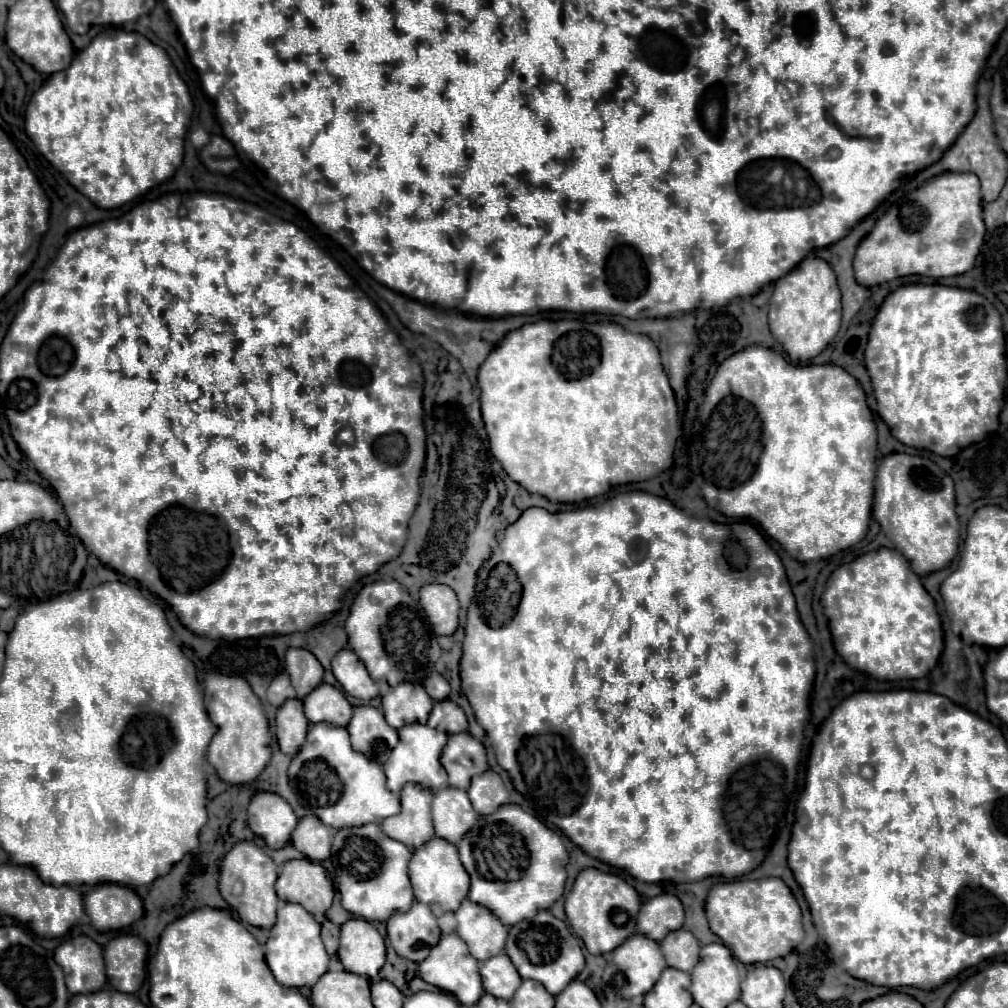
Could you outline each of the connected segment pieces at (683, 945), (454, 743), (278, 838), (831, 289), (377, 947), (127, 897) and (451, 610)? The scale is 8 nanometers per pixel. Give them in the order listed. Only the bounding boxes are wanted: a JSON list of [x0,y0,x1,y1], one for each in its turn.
[[660,930,700,972],[442,732,488,790],[248,792,298,848],[768,258,842,362],[338,918,386,978],[84,884,144,930],[420,584,460,636]]

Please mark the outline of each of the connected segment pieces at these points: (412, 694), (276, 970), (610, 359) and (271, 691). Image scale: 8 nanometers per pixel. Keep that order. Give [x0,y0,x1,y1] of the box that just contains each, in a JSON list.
[[382,682,434,728],[264,904,330,988],[478,320,681,504],[268,672,296,708]]

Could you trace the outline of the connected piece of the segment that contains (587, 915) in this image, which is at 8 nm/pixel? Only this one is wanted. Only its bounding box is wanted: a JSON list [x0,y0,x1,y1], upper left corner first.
[566,868,642,956]

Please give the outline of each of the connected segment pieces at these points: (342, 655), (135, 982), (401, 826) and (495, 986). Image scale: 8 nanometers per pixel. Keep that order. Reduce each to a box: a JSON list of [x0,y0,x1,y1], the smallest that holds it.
[[332,648,378,700],[104,936,146,992],[380,784,434,850],[480,954,522,1000]]

